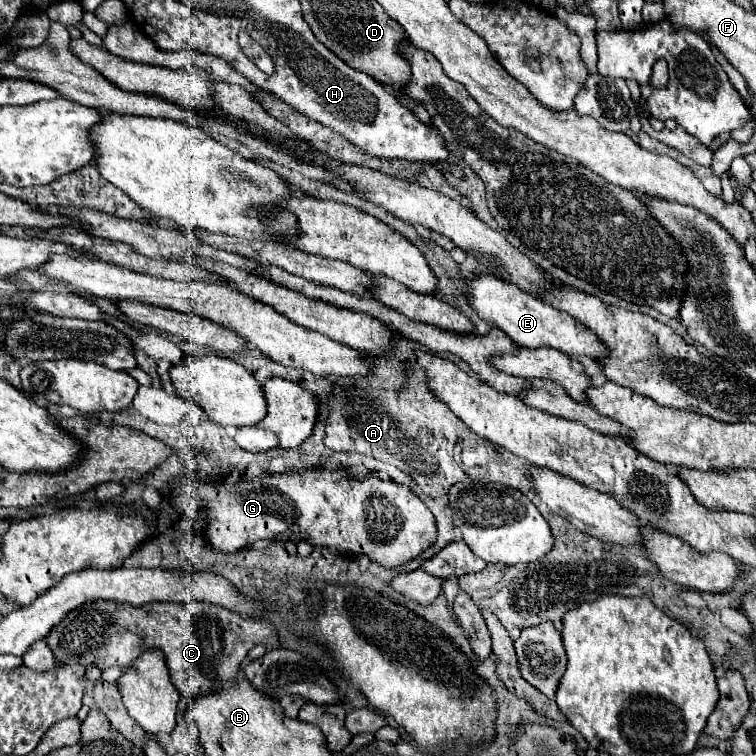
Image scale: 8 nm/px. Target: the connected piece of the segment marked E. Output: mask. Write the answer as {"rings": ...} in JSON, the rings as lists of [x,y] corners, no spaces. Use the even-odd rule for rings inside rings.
{"rings":[[[482,272],[472,282],[466,280],[466,288],[468,288],[468,296],[472,300],[472,306],[478,310],[480,318],[494,320],[496,326],[500,330],[504,330],[522,348],[550,346],[550,348],[558,348],[564,354],[588,356],[596,362],[604,360],[610,354],[608,346],[604,342],[600,342],[600,338],[590,328],[586,328],[584,324],[574,320],[570,314],[564,314],[562,310],[556,310],[554,306],[550,306],[534,296],[528,296],[514,284],[506,284],[506,282],[498,280],[496,276]]]}

